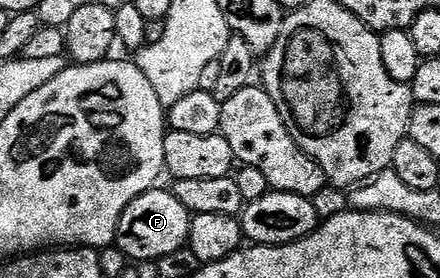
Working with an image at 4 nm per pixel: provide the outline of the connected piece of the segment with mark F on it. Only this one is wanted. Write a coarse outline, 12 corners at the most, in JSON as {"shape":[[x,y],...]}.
{"shape":[[172,190],[145,191],[115,246],[156,261],[189,242],[191,214]]}

